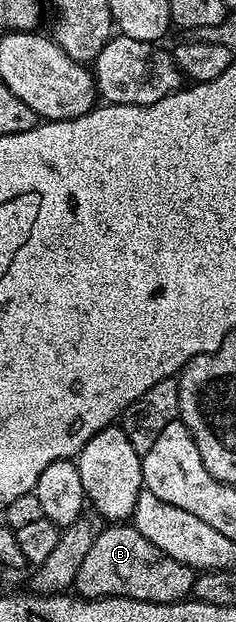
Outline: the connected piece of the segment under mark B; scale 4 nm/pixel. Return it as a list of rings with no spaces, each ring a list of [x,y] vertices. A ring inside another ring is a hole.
[[[107,525],[76,573],[73,590],[83,599],[121,597],[149,603],[181,603],[194,590],[196,571],[161,552],[132,525]]]

